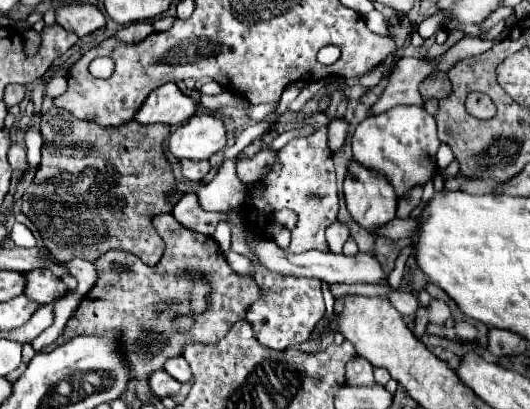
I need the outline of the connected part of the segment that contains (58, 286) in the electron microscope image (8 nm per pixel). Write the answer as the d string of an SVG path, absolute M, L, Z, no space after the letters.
M35 270L25 276L27 276L25 292L29 294L31 300L35 300L39 304L51 304L57 298L67 294L65 282L61 278L57 278L51 270Z

